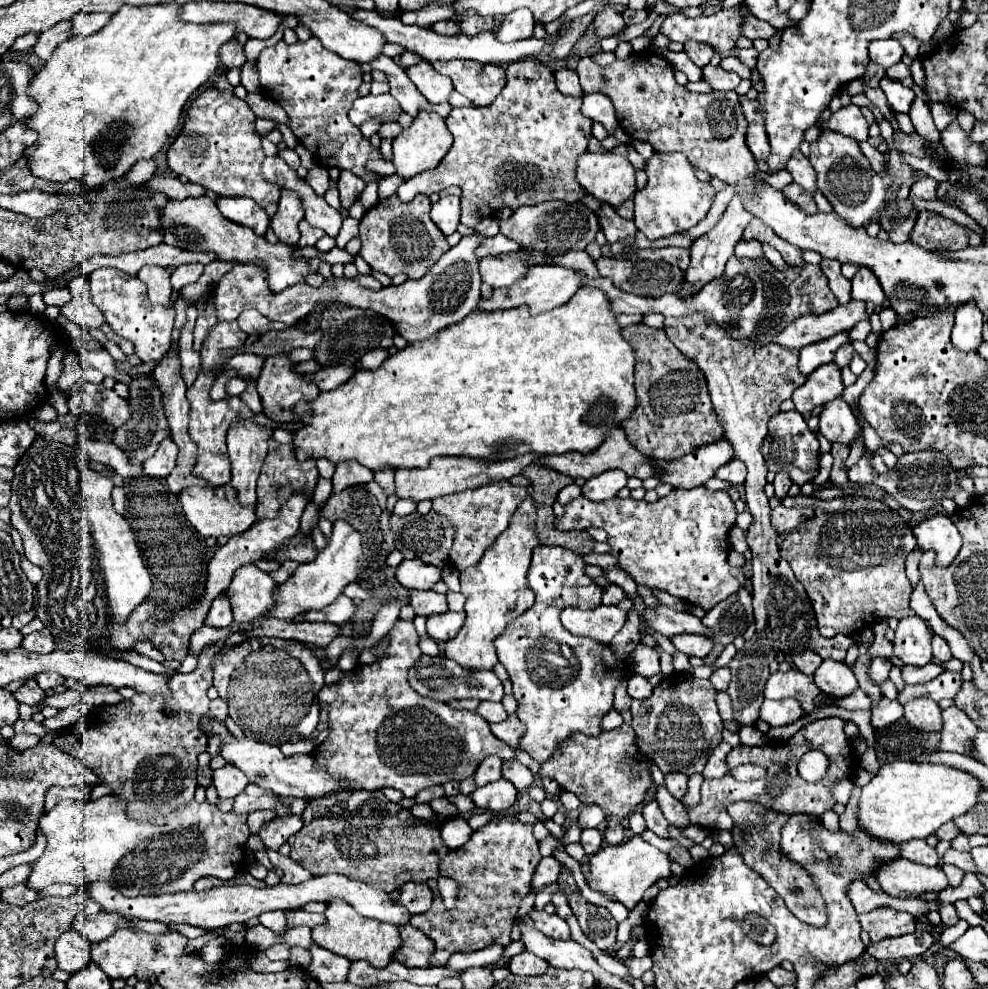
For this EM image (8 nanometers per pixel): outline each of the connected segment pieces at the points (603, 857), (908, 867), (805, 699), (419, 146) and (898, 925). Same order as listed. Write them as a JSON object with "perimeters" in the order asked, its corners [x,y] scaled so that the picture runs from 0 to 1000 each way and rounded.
{"perimeters":[[[[647,844],[639,846],[631,854],[610,856],[598,867],[600,869],[596,869],[596,883],[592,885],[594,895],[604,903],[618,905],[620,911],[631,913],[635,919],[641,919],[649,911],[649,905],[655,901],[655,897],[659,897],[665,889],[679,885],[679,871],[675,862],[657,854]]],[[[912,867],[908,871],[900,871],[900,875],[892,875],[884,887],[898,905],[912,909],[924,909],[934,901],[954,901],[961,897],[959,887],[950,875],[936,877]]],[[[801,676],[797,680],[784,680],[778,685],[774,699],[772,699],[774,707],[793,707],[793,705],[803,705],[807,709],[811,709],[811,715],[817,721],[823,721],[829,715],[835,713],[843,713],[843,703],[839,703],[837,709],[827,709],[831,701],[831,697],[827,697],[827,693],[823,691],[821,683],[815,683],[807,676]]],[[[424,114],[416,128],[408,130],[404,139],[398,141],[398,167],[402,169],[402,177],[408,181],[416,181],[422,175],[428,175],[432,171],[438,171],[444,167],[444,163],[452,157],[456,151],[459,137],[454,134],[450,120],[446,120],[442,114]]],[[[892,917],[884,919],[882,923],[869,925],[869,931],[884,953],[926,941],[926,925],[902,917]]]]}

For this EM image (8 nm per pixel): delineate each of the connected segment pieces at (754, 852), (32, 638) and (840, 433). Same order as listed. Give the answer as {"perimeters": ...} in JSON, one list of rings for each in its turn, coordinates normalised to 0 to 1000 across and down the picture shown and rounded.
{"perimeters":[[[[746,810],[738,814],[738,824],[742,828],[742,852],[744,858],[750,862],[752,871],[793,907],[799,921],[807,929],[825,937],[837,935],[837,917],[827,895],[823,895],[823,887],[811,875],[799,871],[799,867],[795,867],[790,860],[790,836],[795,834],[795,830],[799,830],[801,824],[782,822],[780,818],[772,818],[772,814],[760,810]]],[[[41,636],[37,640],[31,640],[23,646],[23,654],[27,658],[33,658],[33,660],[52,660],[56,656],[56,650],[54,650],[54,642],[50,640],[50,636]]],[[[853,403],[835,407],[835,416],[829,422],[829,436],[839,446],[861,450],[869,442],[869,428]]]]}

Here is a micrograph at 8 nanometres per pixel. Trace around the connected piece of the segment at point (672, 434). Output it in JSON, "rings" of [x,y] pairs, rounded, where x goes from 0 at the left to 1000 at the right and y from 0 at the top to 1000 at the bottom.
{"rings":[[[653,327],[637,329],[629,333],[629,339],[641,349],[643,355],[643,395],[645,395],[645,412],[641,414],[637,426],[629,430],[633,440],[637,442],[637,448],[643,450],[649,458],[663,462],[663,464],[687,464],[701,454],[724,448],[730,444],[730,428],[726,418],[722,416],[718,393],[714,379],[710,373],[705,373],[703,365],[697,365],[675,341],[671,333],[661,333],[655,331]]]}

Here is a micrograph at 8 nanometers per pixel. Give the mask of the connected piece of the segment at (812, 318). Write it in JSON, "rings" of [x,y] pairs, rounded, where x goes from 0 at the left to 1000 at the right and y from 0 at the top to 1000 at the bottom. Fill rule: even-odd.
{"rings":[[[859,304],[857,308],[847,308],[847,312],[841,312],[839,316],[819,316],[815,321],[807,321],[803,329],[797,329],[795,335],[790,335],[782,343],[782,347],[795,353],[813,353],[815,349],[833,345],[849,335],[861,333],[873,323],[880,323],[880,319],[876,316],[876,306]]]}

